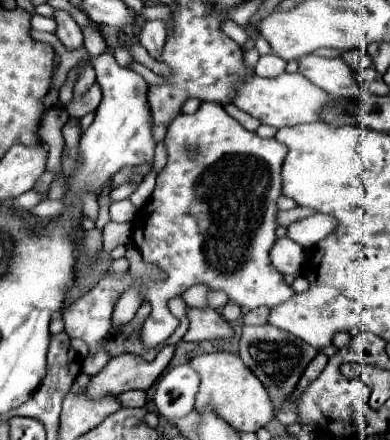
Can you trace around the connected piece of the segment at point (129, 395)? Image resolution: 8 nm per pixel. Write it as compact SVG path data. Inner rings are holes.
M126 391L116 397L122 407L144 407L146 405L146 391Z

